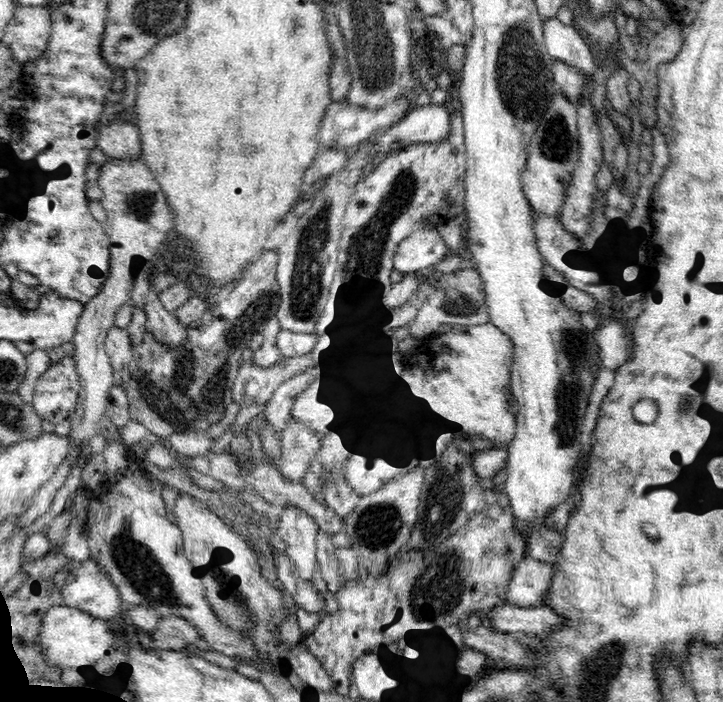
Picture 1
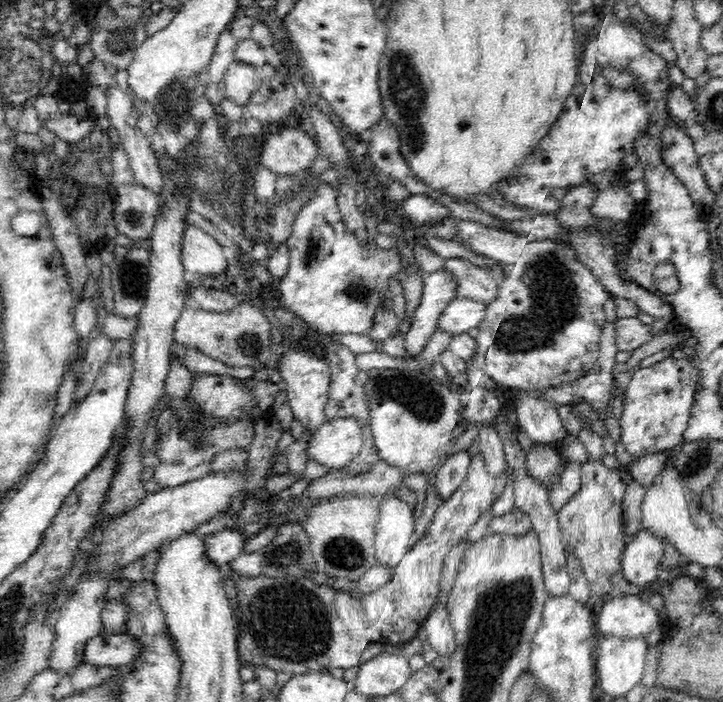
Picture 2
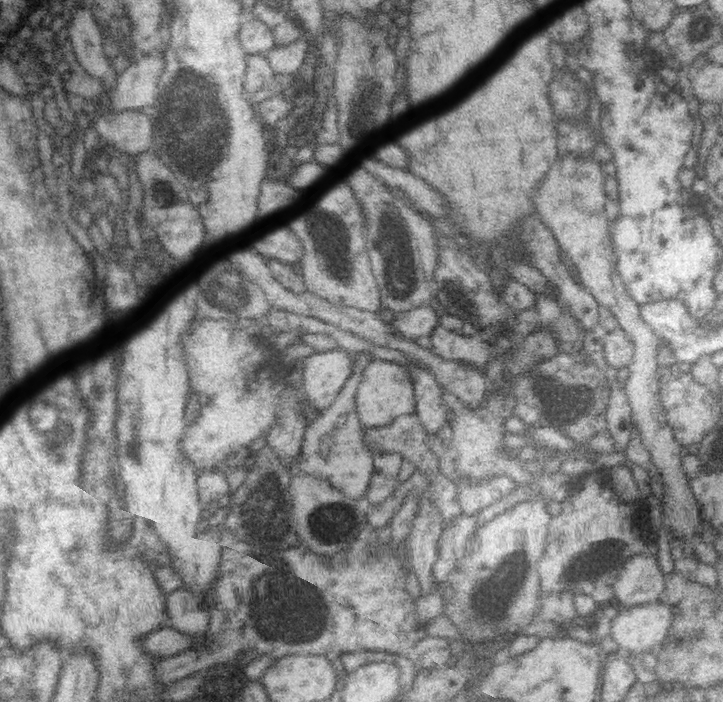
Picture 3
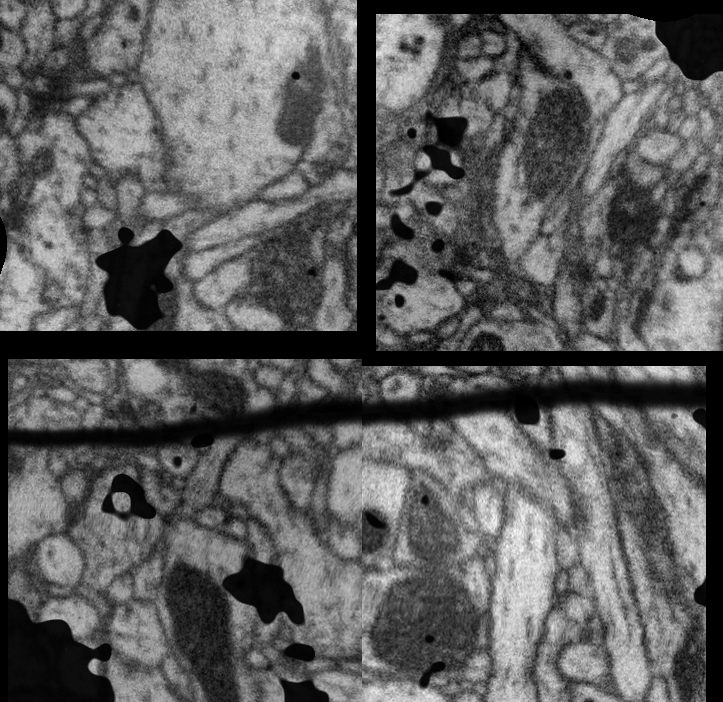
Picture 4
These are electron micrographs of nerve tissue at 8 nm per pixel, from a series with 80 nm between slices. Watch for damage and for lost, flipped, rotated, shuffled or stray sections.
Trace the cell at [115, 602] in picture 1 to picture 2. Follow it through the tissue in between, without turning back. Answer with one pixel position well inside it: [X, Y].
[642, 561]

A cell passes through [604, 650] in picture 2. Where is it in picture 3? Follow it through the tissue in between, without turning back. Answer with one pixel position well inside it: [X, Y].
[618, 677]

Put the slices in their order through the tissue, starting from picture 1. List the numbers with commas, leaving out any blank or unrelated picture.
1, 3, 4, 2

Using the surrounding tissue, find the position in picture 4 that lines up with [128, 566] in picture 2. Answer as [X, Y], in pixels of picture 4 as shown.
[578, 556]

